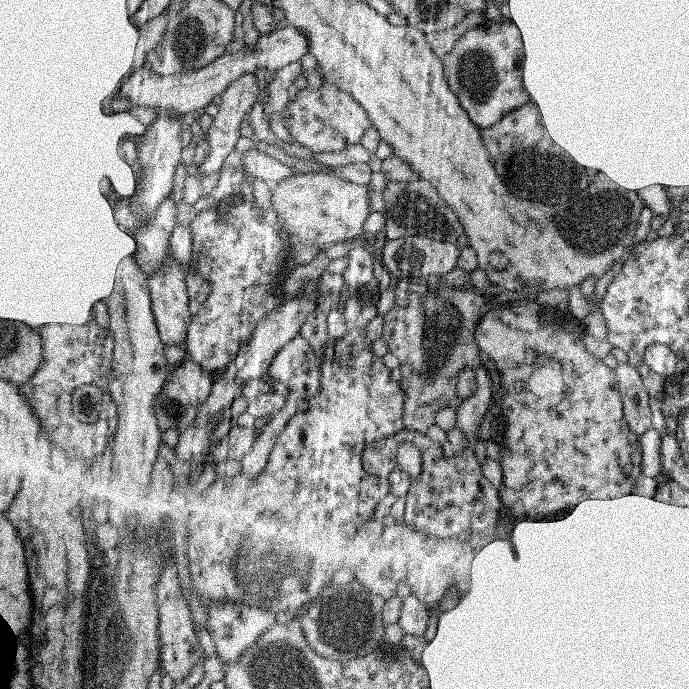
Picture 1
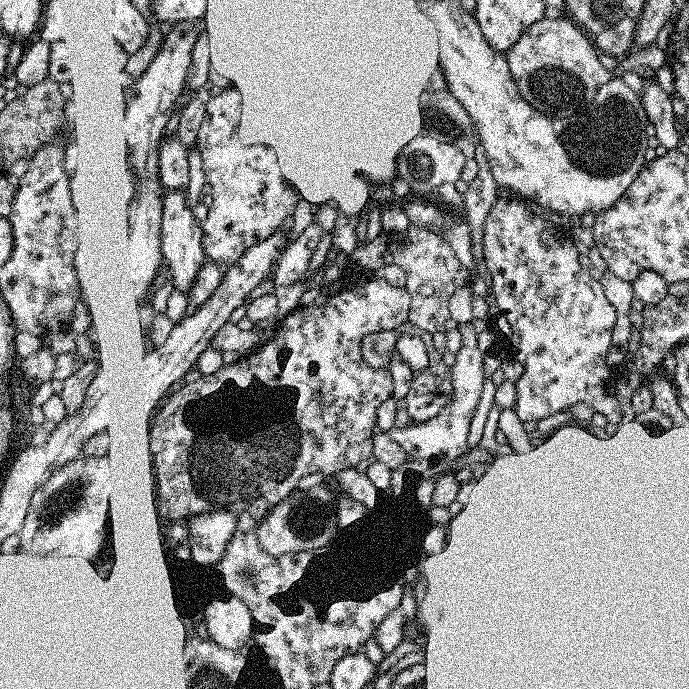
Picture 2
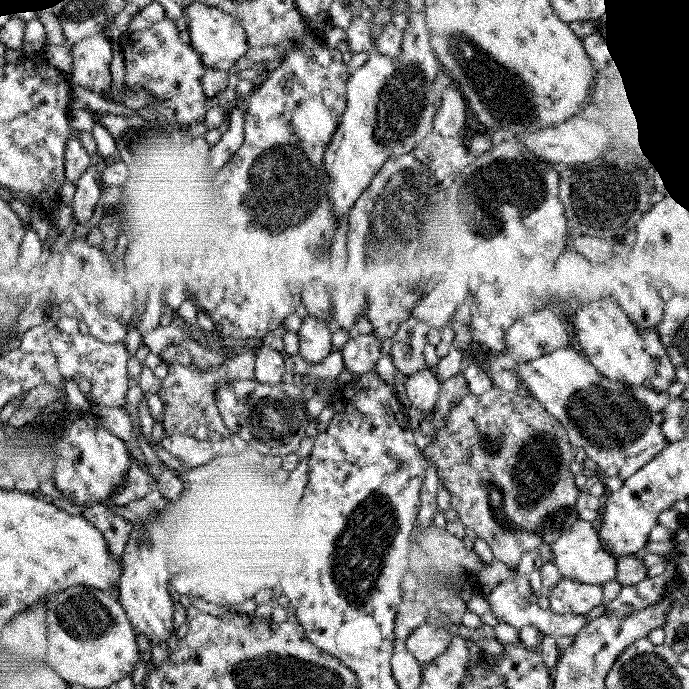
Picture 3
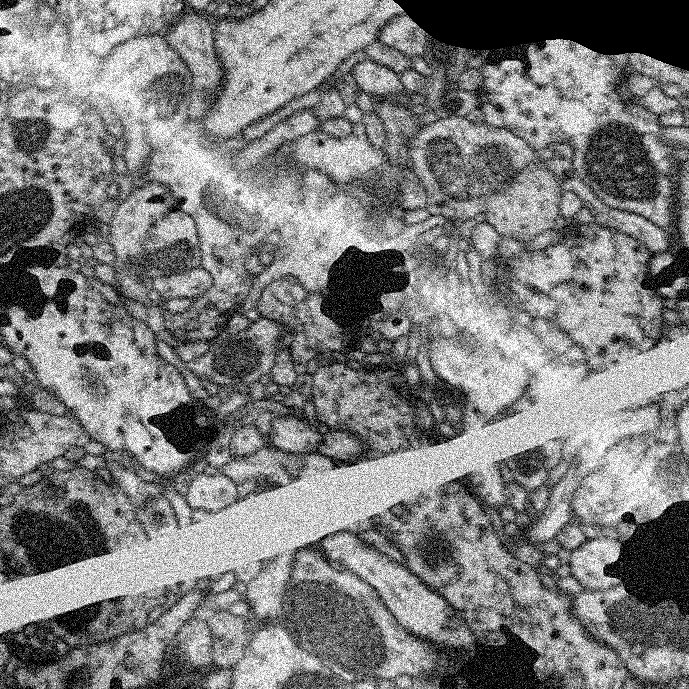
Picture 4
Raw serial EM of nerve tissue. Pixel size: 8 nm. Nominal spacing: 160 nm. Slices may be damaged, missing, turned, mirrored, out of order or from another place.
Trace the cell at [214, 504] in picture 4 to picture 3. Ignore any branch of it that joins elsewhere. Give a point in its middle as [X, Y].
[420, 387]

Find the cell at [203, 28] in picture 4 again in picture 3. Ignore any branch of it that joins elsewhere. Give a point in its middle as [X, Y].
[26, 635]

